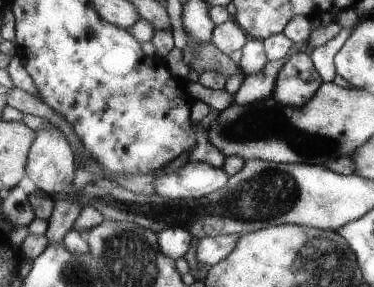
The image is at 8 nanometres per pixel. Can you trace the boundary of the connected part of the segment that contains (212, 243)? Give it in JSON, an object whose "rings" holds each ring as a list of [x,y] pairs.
{"rings":[[[238,233],[206,237],[199,240],[197,256],[203,268],[213,267],[227,259],[238,246],[238,241],[243,237]]]}

